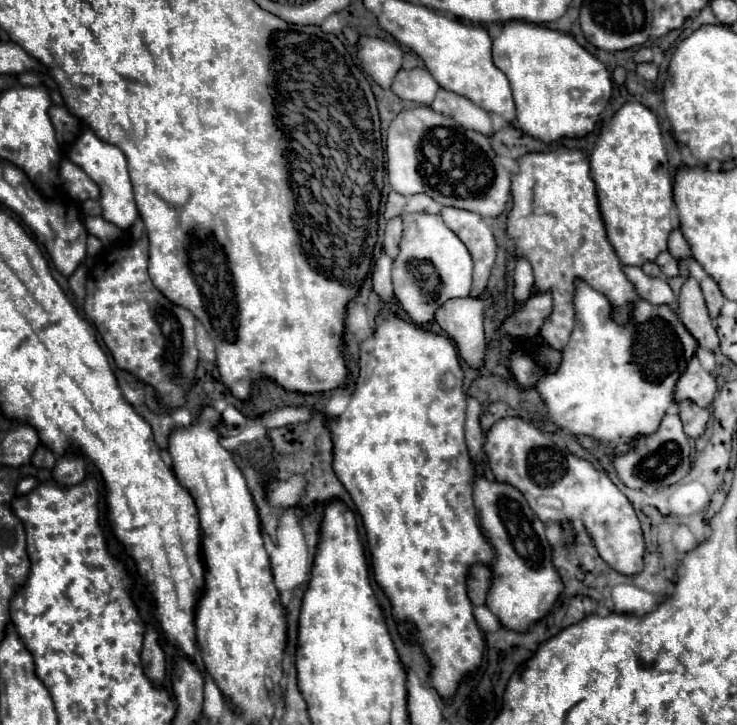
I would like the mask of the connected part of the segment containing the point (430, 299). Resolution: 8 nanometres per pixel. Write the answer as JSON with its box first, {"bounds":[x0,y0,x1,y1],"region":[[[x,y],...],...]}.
{"bounds":[392,213,473,325],"region":[[[410,213],[404,217],[404,237],[400,241],[400,255],[394,259],[392,281],[394,295],[402,309],[408,313],[410,321],[416,325],[432,325],[436,321],[436,311],[448,301],[456,297],[468,297],[472,291],[473,261],[466,245],[444,225],[440,215],[428,213]]]}

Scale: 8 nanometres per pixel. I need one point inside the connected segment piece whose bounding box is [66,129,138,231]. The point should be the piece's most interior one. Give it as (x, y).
(105, 164)

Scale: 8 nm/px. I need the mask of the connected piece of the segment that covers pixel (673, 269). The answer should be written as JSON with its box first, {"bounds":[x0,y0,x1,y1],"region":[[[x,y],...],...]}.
{"bounds":[656,251,678,277],"region":[[[668,251],[660,253],[658,259],[656,259],[656,263],[660,265],[664,277],[678,277],[678,261]]]}

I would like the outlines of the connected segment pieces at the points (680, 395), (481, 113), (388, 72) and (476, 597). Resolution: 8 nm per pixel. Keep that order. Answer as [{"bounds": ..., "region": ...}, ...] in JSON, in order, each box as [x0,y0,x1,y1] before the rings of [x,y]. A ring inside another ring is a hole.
[{"bounds":[674,355,716,407],"region":[[[694,355],[686,367],[686,371],[678,377],[674,389],[674,403],[692,401],[698,407],[708,407],[716,397],[716,381],[710,373],[706,373]]]},{"bounds":[430,89,496,137],"region":[[[438,89],[436,99],[432,101],[430,109],[434,109],[436,113],[440,113],[440,115],[444,115],[444,117],[454,119],[454,121],[456,121],[458,125],[462,125],[464,129],[482,133],[482,135],[486,135],[486,137],[492,137],[494,131],[496,131],[494,125],[492,125],[490,115],[488,115],[484,109],[480,109],[478,105],[474,105],[472,101],[468,101],[466,97],[456,95],[456,93]]]},{"bounds":[356,37,402,89],"region":[[[362,37],[356,49],[364,71],[372,75],[372,79],[380,87],[388,89],[394,75],[400,71],[402,49],[398,45],[392,45],[384,39],[374,39],[374,37]]]},{"bounds":[468,565,492,605],"region":[[[474,565],[468,577],[468,593],[474,605],[486,605],[486,597],[492,583],[492,569],[488,565]]]}]

